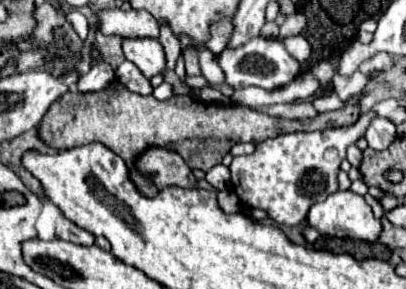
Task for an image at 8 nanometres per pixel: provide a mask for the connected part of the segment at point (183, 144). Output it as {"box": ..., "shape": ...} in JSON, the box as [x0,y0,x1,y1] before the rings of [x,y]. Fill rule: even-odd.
{"box":[38,80,360,198],"shape":[[[118,80],[108,84],[100,92],[80,92],[68,90],[50,110],[44,114],[42,124],[38,126],[38,138],[56,150],[68,150],[76,146],[84,146],[90,142],[100,142],[106,148],[118,154],[128,170],[130,178],[136,184],[142,196],[154,198],[158,190],[148,186],[148,180],[136,172],[134,160],[142,154],[148,146],[162,146],[166,150],[178,152],[190,168],[210,170],[212,166],[222,162],[222,156],[232,148],[236,142],[264,142],[266,138],[274,138],[286,132],[310,132],[310,130],[324,130],[332,126],[346,126],[354,124],[360,114],[360,98],[348,98],[344,108],[332,112],[320,112],[316,118],[306,120],[286,120],[274,118],[264,112],[238,106],[238,104],[212,104],[200,102],[192,96],[172,96],[168,100],[156,100],[154,96],[140,96],[130,92]]]}

